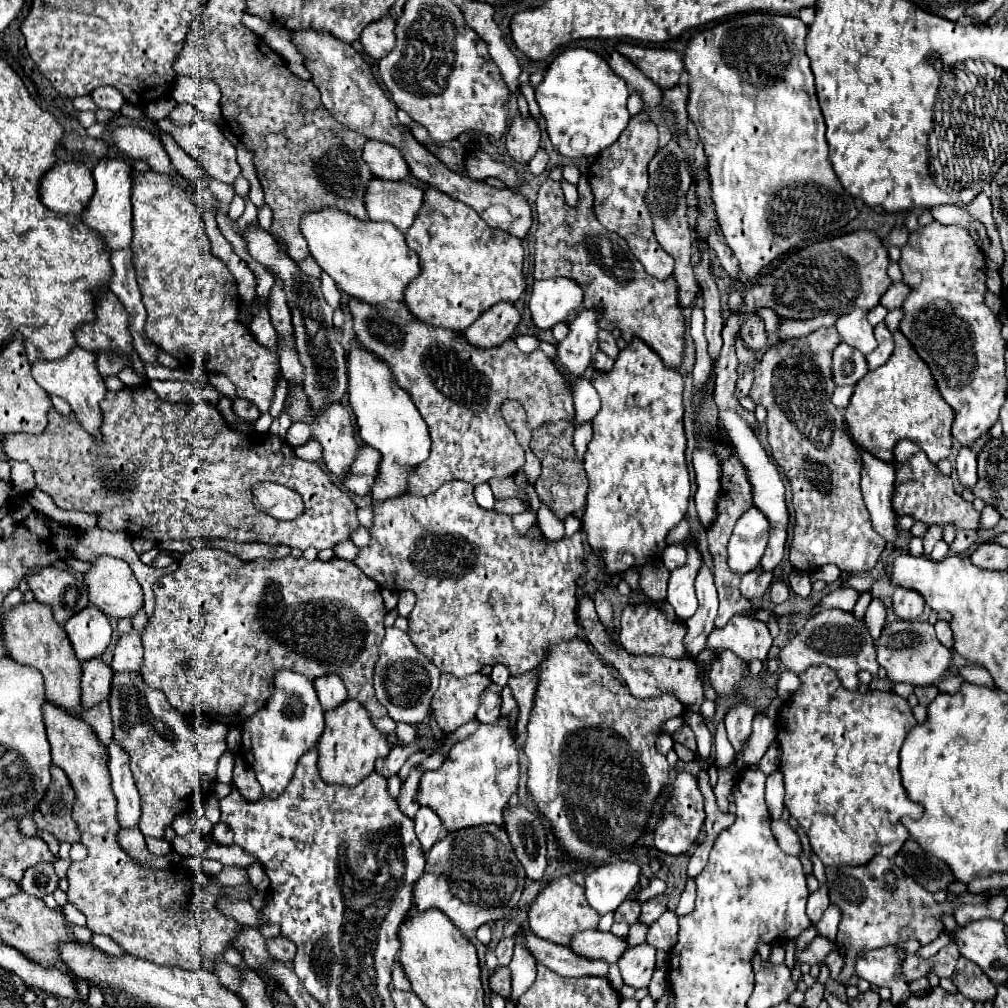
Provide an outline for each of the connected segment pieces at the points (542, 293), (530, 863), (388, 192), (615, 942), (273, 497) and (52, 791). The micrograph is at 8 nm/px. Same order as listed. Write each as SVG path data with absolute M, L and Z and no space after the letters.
M549 278L533 282L529 312L537 328L549 330L553 324L563 322L569 310L581 304L581 288L569 278Z
M517 804L505 806L503 828L509 834L515 856L531 880L541 880L547 866L547 838L541 818L529 808Z
M373 178L373 182L369 182L363 198L365 198L367 216L371 220L387 220L393 226L397 226L401 232L405 232L405 230L409 230L409 226L413 224L413 218L417 216L417 210L421 208L423 190L417 188L417 186L413 186L413 184L409 184L409 182L405 182L405 180L391 182L391 180Z
M585 930L579 934L573 934L569 940L569 948L573 954L589 958L589 960L605 960L609 964L615 964L619 956L625 952L625 938L617 938L611 932L599 932L599 930Z
M259 482L253 486L253 504L259 512L283 520L293 520L301 516L303 510L303 502L295 492L273 482Z
M51 766L51 784L33 812L37 828L49 830L59 842L75 844L81 840L77 824L71 818L71 808L75 802L75 790L61 768Z

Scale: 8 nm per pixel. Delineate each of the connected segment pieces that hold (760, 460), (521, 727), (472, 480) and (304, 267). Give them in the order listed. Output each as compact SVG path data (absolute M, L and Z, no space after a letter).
M727 408L727 410L719 410L719 426L725 432L727 442L731 444L733 454L737 456L741 466L747 470L747 480L751 484L753 506L759 508L767 516L767 520L771 524L769 542L767 542L767 548L765 548L765 554L763 554L759 566L765 572L773 572L779 566L779 562L781 562L781 558L785 554L785 540L787 540L787 526L789 526L789 512L787 512L787 506L785 506L785 486L781 482L781 476L777 472L775 464L765 454L761 442L757 440L757 434L755 434L755 430L751 428L749 422L745 422L735 410Z
M531 670L529 674L521 676L521 678L511 678L509 686L513 690L513 696L517 700L518 716L513 726L516 739L527 732L527 724L529 721L529 712L533 706L533 698L535 698L535 686L537 686L537 674L535 670Z
M351 298L349 308L353 314L353 330L357 334L357 342L389 366L395 384L413 398L413 404L427 420L433 442L431 456L417 468L417 474L413 474L413 482L409 482L411 494L429 496L441 484L451 480L463 480L471 486L477 486L481 482L487 482L489 478L505 478L515 474L525 462L525 452L517 444L515 434L509 428L505 428L505 420L501 418L499 406L505 400L521 402L527 412L547 412L557 418L573 420L575 408L573 398L567 392L567 386L563 384L565 380L561 378L561 374L557 374L549 356L541 350L523 354L517 350L511 338L505 340L501 346L489 350L475 348L469 342L465 342L465 338L457 332L429 328L423 322L417 322L401 302L383 302L379 306L373 306L363 300Z
M305 258L301 262L297 262L297 268L307 274L307 276L313 276L313 278L321 278L321 268L317 266L317 262L313 262L313 258Z

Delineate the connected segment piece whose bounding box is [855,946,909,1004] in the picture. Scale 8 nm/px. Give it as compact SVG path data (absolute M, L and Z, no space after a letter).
M895 946L859 952L855 962L855 974L873 986L891 988L891 1002L897 1004L901 1002L901 998L909 998L907 982L897 976L903 958L905 952L897 952Z

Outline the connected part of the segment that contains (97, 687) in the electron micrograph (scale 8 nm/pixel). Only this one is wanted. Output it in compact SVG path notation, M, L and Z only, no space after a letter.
M99 658L83 662L81 668L81 708L89 710L109 698L113 670Z

